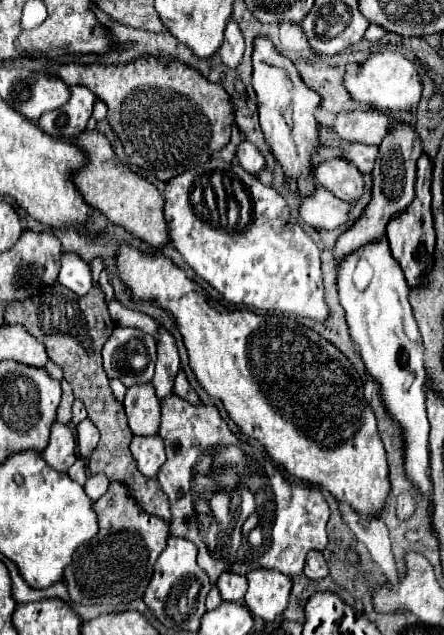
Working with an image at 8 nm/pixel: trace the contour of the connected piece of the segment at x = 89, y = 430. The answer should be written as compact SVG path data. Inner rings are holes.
M83 420L77 426L77 450L79 450L79 456L87 458L95 450L97 444L99 444L97 426L93 426L93 422L89 422L89 420Z

